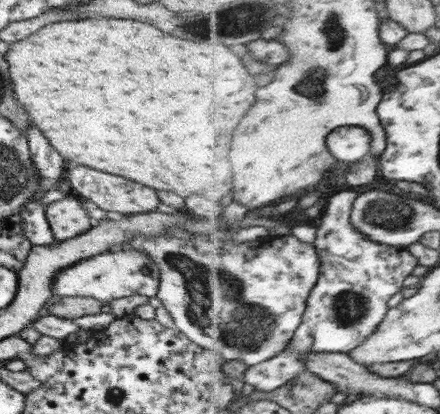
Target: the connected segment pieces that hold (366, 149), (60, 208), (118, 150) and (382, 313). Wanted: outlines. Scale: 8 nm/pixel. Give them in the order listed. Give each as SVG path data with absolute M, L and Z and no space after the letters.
M356 125L343 126L329 134L329 147L342 162L357 163L374 153L372 133Z
M74 194L46 205L45 215L56 241L78 237L92 228L85 207Z
M89 17L81 20L68 20L68 22L52 22L40 28L36 34L30 34L28 38L10 43L9 50L4 55L8 61L12 84L14 84L14 96L22 104L22 108L28 112L30 120L42 130L42 134L50 140L50 144L64 156L64 160L90 166L94 170L106 170L108 174L118 174L124 178L130 178L134 182L140 182L144 186L156 188L156 190L170 190L176 192L182 198L188 198L190 194L226 194L226 198L234 198L234 130L244 120L248 110L256 104L256 92L258 82L254 74L248 72L244 66L242 56L234 54L230 46L226 44L206 44L206 42L190 42L182 38L174 38L170 34L160 32L158 28L134 22L134 20L114 19L105 17Z
M353 189L340 191L331 197L315 242L322 261L321 278L318 281L317 288L313 290L313 294L309 298L305 320L285 352L271 358L269 361L261 362L256 366L240 371L250 389L274 392L288 385L290 381L297 379L304 371L308 371L308 353L350 353L362 346L368 338L381 328L381 324L389 316L390 300L398 292L404 290L406 280L421 265L420 259L416 258L408 247L390 246L389 244L374 242L368 235L358 231L351 218L358 197L359 193Z

